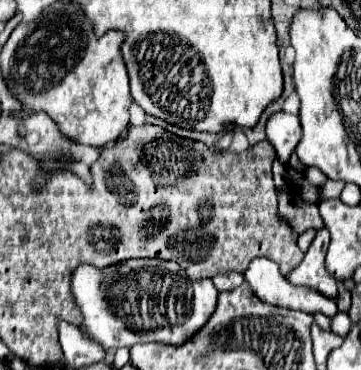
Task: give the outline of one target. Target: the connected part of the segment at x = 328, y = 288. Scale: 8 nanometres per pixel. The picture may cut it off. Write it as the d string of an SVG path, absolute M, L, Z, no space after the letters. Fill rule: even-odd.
M321 228L315 234L303 262L289 274L293 286L305 286L317 290L327 298L337 298L337 280L325 268L325 250L329 246L329 230Z

